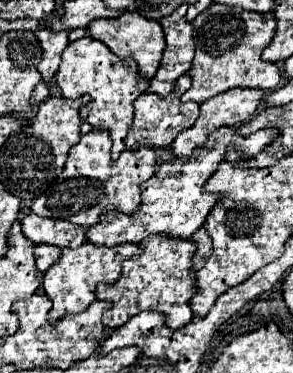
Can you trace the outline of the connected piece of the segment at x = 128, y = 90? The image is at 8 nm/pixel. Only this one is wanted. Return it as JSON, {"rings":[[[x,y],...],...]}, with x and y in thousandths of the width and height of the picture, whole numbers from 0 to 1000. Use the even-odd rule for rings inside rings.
{"rings":[[[287,97],[259,113],[239,113],[212,139],[212,166],[191,193],[191,220],[212,241],[218,263],[273,263],[300,252],[314,263],[307,279],[273,290],[273,311],[287,327],[314,332],[334,349],[362,349],[382,370],[382,429],[403,429],[410,408],[423,402],[423,370],[437,359],[451,306],[457,306],[457,268],[491,252],[512,231],[505,209],[485,209],[471,193],[471,172],[451,155],[403,155],[362,118]]]}

